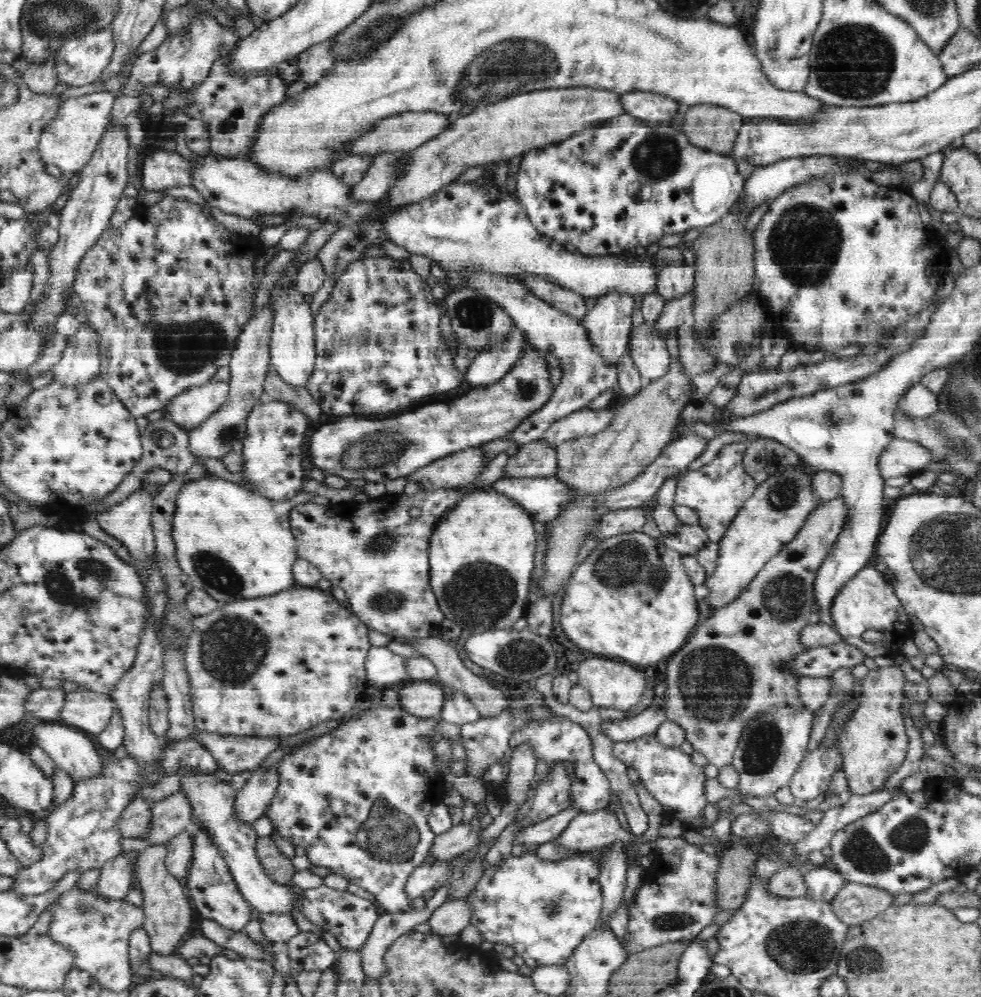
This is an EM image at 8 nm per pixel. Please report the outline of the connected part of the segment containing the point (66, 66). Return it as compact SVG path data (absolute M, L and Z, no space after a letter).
M110 28L89 33L86 37L72 37L55 52L55 80L70 87L98 81L111 63L115 50Z

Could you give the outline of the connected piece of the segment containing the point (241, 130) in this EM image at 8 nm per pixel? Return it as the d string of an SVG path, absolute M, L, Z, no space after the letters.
M231 54L220 58L212 70L210 76L200 86L192 87L189 92L192 95L192 108L190 116L198 116L208 126L214 159L248 160L250 150L256 142L259 122L265 112L274 105L286 99L286 81L278 75L276 68L262 75L254 75L248 82L241 82L233 78L227 62L231 61Z

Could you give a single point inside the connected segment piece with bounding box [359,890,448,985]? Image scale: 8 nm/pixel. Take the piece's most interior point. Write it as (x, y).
(389, 928)

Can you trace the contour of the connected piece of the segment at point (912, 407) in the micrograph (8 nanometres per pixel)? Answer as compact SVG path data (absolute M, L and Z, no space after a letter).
M916 382L903 393L898 402L899 408L910 418L927 417L937 413L942 407L942 398L930 392L921 382Z

